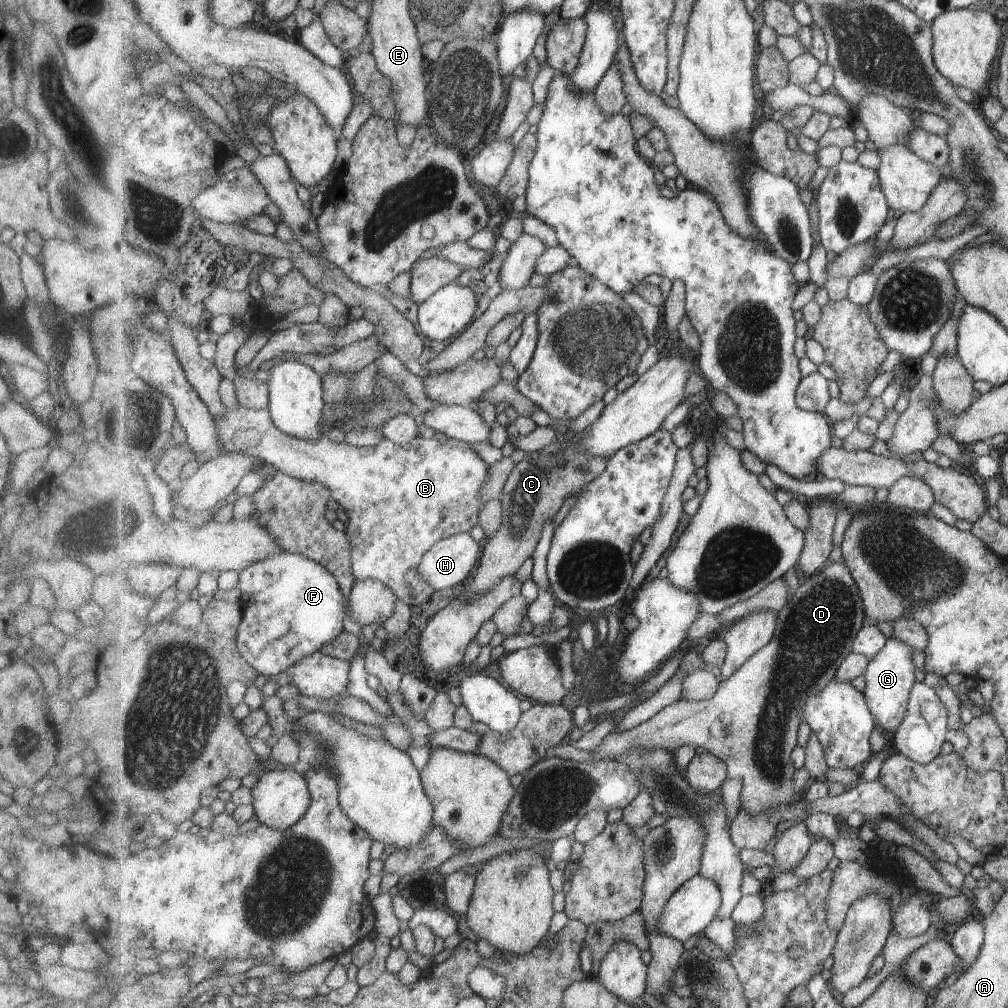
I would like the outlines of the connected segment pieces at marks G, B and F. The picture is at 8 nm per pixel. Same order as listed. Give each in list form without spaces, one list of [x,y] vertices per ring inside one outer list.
[[[892,636],[883,650],[871,659],[864,674],[866,678],[866,686],[863,690],[865,698],[868,700],[873,716],[876,717],[878,726],[885,732],[895,732],[908,715],[912,688],[917,682],[915,678],[917,667],[914,658],[912,646]]]
[[[240,405],[235,409],[227,407],[225,414],[217,416],[214,420],[225,451],[253,456],[263,464],[274,466],[277,472],[327,486],[331,498],[336,500],[349,518],[345,531],[352,544],[352,569],[355,580],[380,580],[410,608],[427,602],[429,596],[433,596],[437,591],[419,572],[423,556],[440,540],[467,533],[480,524],[483,508],[481,490],[489,480],[490,466],[468,442],[449,437],[442,441],[421,436],[404,445],[395,444],[384,437],[377,446],[369,448],[357,448],[345,442],[335,443],[327,437],[309,442],[283,434],[275,426],[268,408],[256,410]]]
[[[283,551],[279,556],[255,562],[240,573],[239,603],[243,618],[238,632],[238,646],[249,664],[266,678],[273,678],[301,662],[303,658],[319,652],[323,646],[337,640],[344,630],[348,615],[347,596],[332,572],[324,565],[301,554]]]

